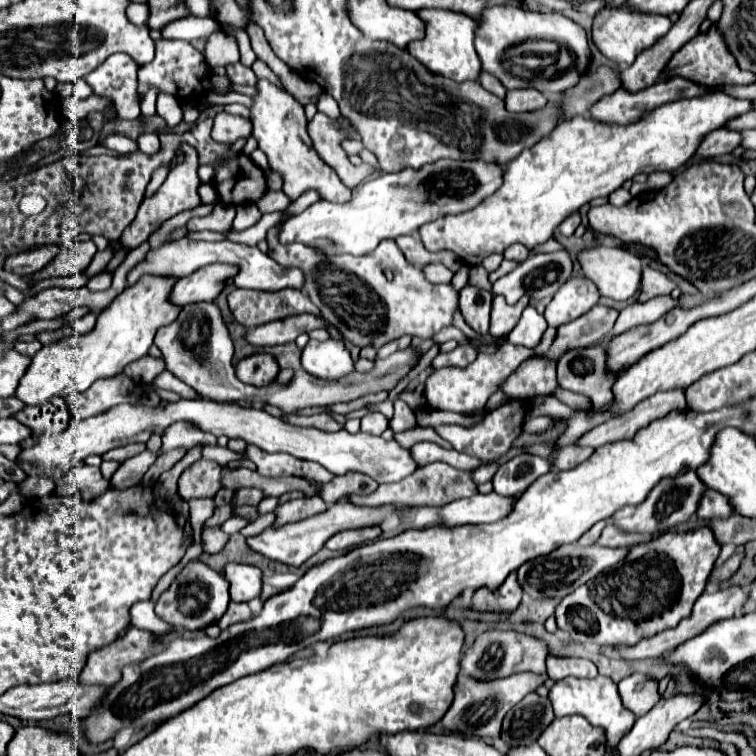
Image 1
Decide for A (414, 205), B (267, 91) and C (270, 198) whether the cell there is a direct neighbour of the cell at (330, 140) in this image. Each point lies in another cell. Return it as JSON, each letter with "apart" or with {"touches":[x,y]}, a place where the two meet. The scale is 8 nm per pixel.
{"A":{"touches":[361,183]},"B":{"touches":[325,161]},"C":"apart"}

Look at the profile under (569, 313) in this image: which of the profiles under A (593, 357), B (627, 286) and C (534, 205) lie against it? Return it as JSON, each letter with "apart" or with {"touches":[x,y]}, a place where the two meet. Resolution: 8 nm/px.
{"A":"apart","B":{"touches":[594,283]},"C":"apart"}

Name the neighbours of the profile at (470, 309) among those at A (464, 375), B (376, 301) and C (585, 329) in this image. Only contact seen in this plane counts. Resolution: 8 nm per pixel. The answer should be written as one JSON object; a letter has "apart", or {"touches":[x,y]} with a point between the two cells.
{"A":"apart","B":{"touches":[457,301]},"C":"apart"}

